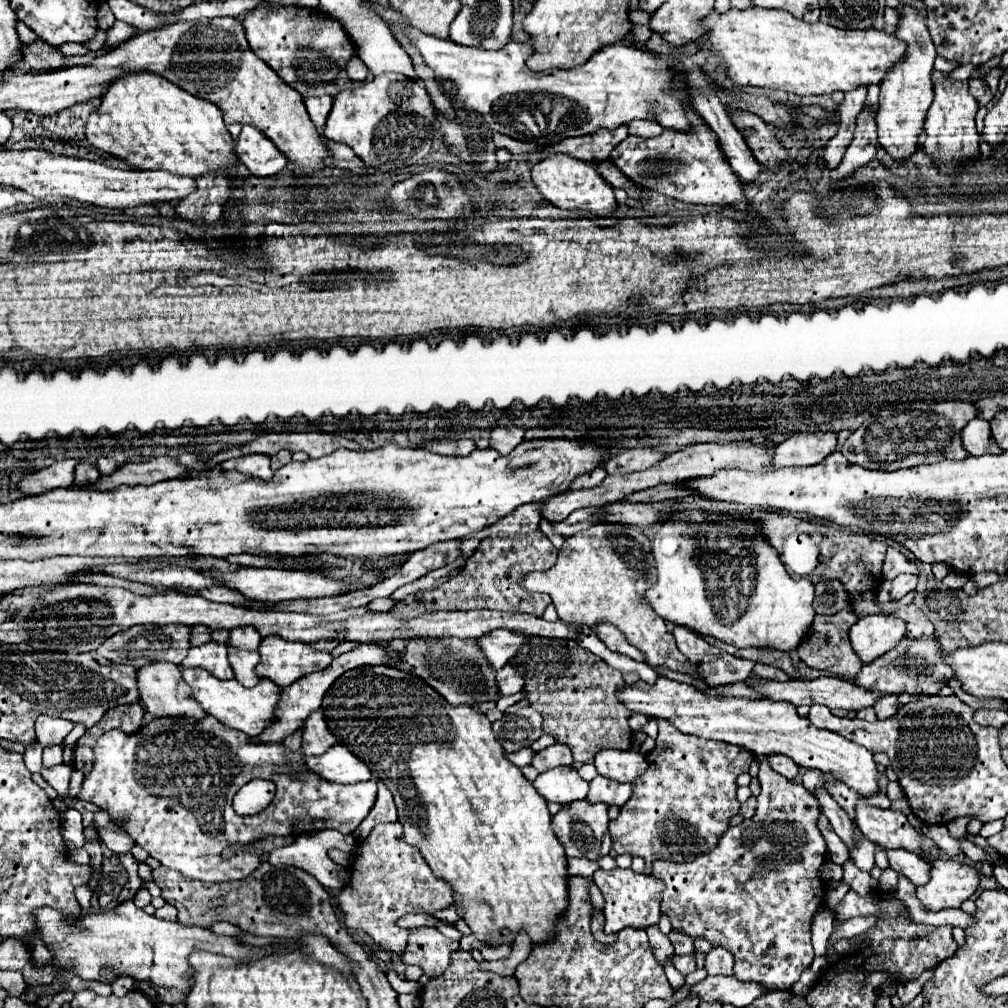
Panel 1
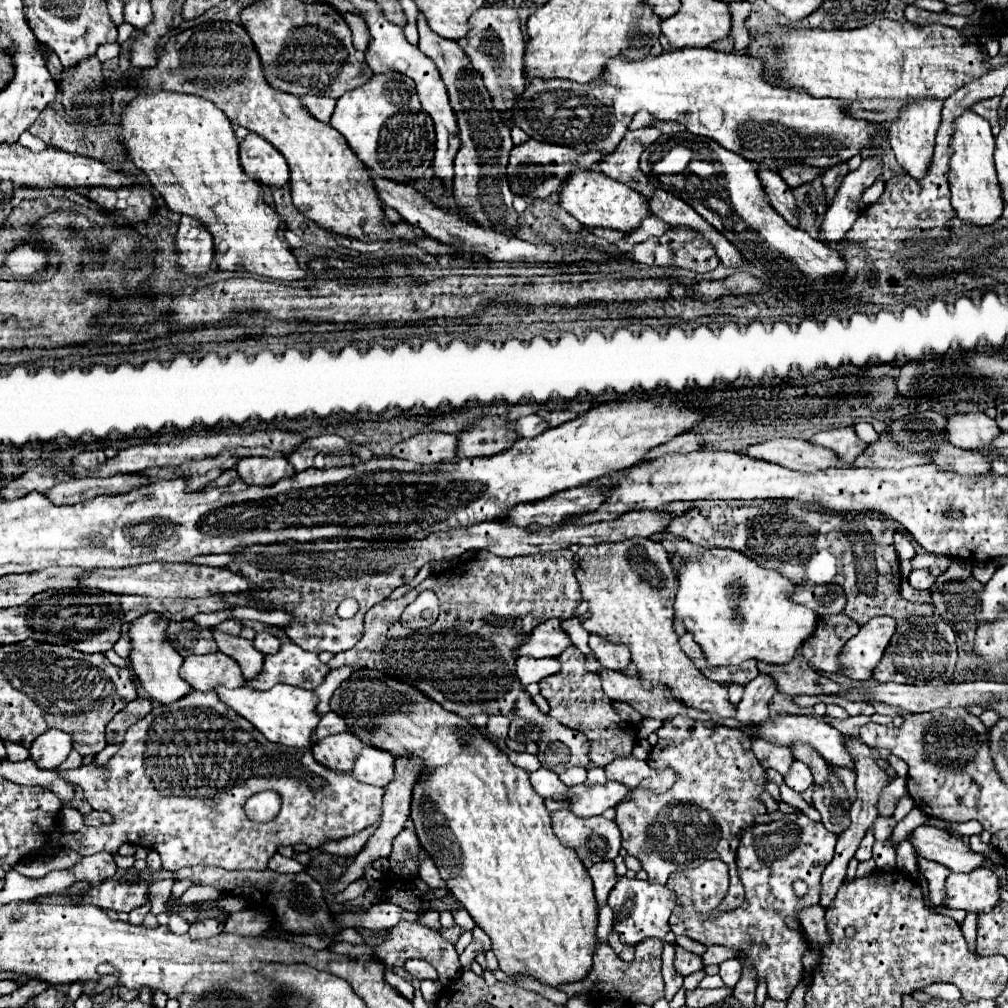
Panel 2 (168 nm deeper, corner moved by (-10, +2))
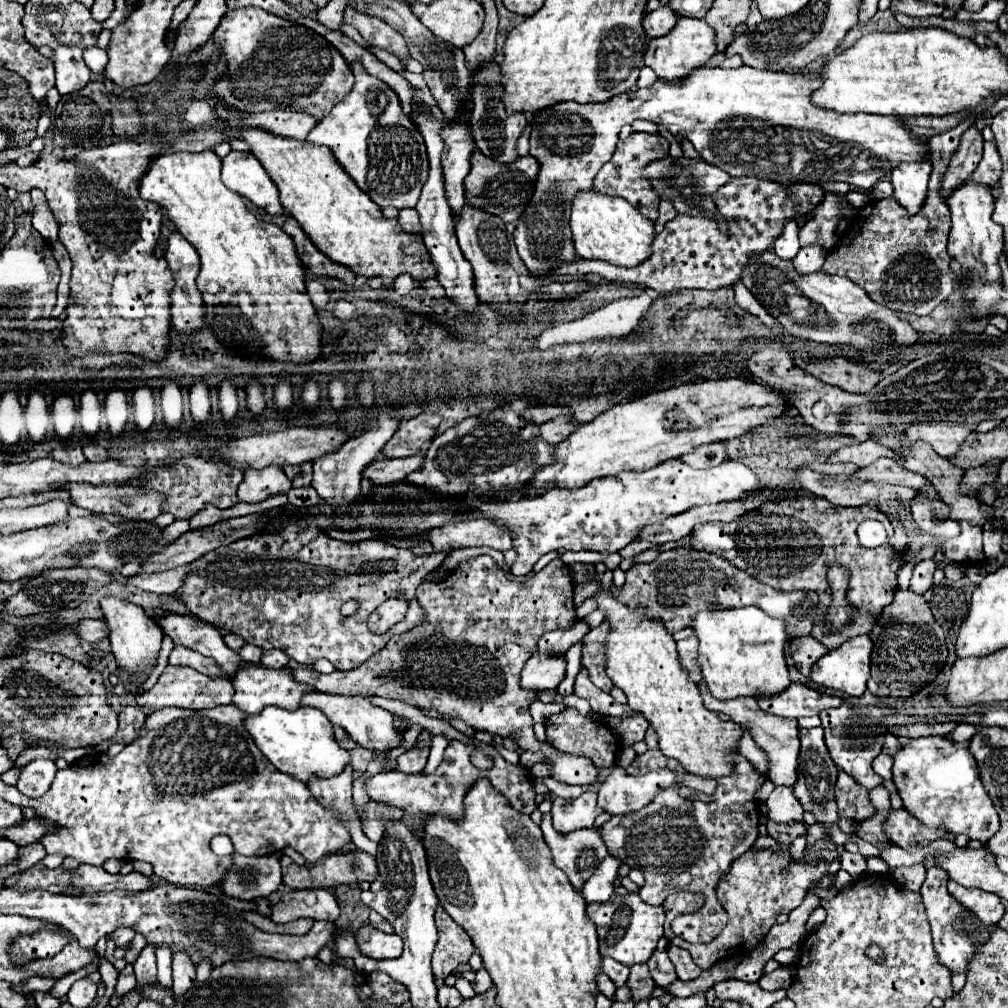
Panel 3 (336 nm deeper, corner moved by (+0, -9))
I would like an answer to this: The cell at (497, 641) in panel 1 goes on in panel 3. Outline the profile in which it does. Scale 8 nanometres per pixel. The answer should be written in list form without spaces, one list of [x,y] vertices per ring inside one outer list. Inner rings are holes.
[[[578,619],[574,625],[570,625],[568,629],[558,629],[558,631],[550,631],[544,633],[538,649],[540,651],[552,651],[552,653],[566,653],[572,645],[580,643],[580,639],[590,631],[588,623],[584,619]]]

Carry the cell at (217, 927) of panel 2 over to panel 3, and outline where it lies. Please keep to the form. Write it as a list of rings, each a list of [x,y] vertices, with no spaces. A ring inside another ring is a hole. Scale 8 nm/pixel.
[[[180,951],[174,953],[172,957],[172,993],[184,995],[194,985],[194,977],[196,977],[196,969],[190,957],[186,957],[186,953],[180,953]]]

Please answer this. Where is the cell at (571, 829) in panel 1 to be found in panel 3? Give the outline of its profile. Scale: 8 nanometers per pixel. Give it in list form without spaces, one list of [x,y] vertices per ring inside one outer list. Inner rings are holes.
[[[551,813],[542,817],[542,833],[552,849],[554,863],[560,867],[576,891],[594,875],[600,861],[608,855],[606,845],[594,829],[580,829],[568,835],[558,835],[552,827]]]

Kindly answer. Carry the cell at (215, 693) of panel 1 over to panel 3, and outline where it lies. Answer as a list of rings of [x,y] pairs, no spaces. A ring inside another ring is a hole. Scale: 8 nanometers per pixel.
[[[266,707],[260,715],[250,715],[244,725],[264,757],[280,773],[286,773],[302,783],[308,783],[310,777],[334,777],[342,773],[352,761],[350,753],[336,743],[334,725],[330,719],[314,707],[300,707],[296,711]]]

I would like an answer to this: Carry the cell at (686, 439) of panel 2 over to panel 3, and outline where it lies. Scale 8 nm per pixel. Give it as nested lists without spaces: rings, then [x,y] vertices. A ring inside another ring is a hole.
[[[710,443],[710,445],[704,445],[704,447],[680,457],[680,459],[692,467],[714,467],[724,461],[730,461],[730,455],[726,453],[722,443]]]

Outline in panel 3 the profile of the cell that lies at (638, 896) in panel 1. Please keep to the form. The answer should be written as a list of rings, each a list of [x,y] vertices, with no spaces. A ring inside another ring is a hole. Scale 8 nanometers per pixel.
[[[612,895],[606,903],[588,903],[586,915],[594,921],[600,939],[600,955],[612,957],[628,967],[636,963],[646,963],[654,953],[664,925],[664,909],[644,903],[638,895]]]

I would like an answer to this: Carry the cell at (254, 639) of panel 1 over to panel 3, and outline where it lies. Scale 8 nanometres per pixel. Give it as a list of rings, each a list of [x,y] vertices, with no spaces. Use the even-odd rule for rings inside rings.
[[[270,649],[270,651],[264,651],[264,657],[260,663],[264,667],[270,667],[270,669],[282,669],[290,663],[290,657],[278,649]]]

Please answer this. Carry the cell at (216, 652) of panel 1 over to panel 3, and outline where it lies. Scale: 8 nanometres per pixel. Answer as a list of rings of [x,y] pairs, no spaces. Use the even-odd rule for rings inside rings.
[[[168,665],[158,683],[150,689],[144,691],[142,695],[136,697],[136,705],[140,707],[150,707],[150,709],[162,709],[162,707],[182,707],[182,709],[212,709],[218,705],[230,705],[232,703],[232,695],[234,695],[234,687],[228,679],[212,679],[206,677],[190,667],[172,667]]]

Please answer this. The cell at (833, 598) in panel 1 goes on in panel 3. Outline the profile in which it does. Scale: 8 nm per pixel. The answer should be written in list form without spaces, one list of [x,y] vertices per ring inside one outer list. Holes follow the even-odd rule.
[[[686,547],[664,551],[652,563],[636,563],[626,573],[624,587],[616,589],[616,597],[624,605],[646,605],[648,617],[658,617],[670,635],[690,627],[690,621],[694,621],[694,613],[698,611],[754,605],[770,617],[786,621],[788,637],[802,637],[810,635],[818,607],[818,595],[814,591],[776,591],[722,557]]]

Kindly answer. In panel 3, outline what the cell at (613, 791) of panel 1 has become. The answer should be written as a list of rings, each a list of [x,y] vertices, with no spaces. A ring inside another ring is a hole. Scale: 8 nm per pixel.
[[[584,791],[578,799],[554,799],[552,825],[560,835],[572,833],[576,829],[594,827],[594,819],[602,813],[596,805],[596,793]]]

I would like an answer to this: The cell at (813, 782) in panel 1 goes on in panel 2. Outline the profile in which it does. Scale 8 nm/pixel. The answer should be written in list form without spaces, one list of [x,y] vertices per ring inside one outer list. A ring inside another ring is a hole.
[[[834,766],[834,772],[836,772],[836,776],[840,776],[840,780],[842,780],[846,792],[848,792],[848,798],[854,800],[854,798],[856,798],[856,790],[854,790],[856,774],[854,774],[852,770],[848,770],[848,768],[840,768],[840,766]]]

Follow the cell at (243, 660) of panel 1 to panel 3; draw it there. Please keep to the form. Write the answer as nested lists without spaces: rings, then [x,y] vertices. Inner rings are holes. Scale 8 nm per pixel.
[[[164,613],[156,619],[156,623],[174,641],[174,645],[184,645],[192,651],[212,657],[228,675],[234,675],[238,669],[238,653],[226,647],[222,635],[210,623],[178,613]]]

